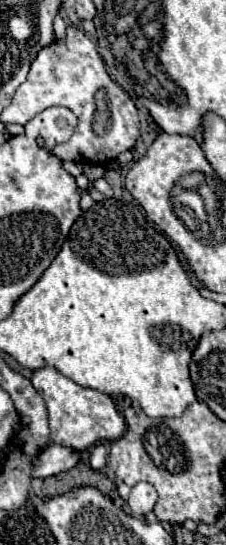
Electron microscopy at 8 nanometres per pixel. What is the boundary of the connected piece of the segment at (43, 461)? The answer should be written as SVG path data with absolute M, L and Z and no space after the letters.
M51 445L51 447L43 449L33 461L31 477L45 479L45 477L53 477L53 475L59 475L63 471L73 469L79 461L79 453L77 453L77 457L75 457L75 453L77 451L61 447L61 445Z

